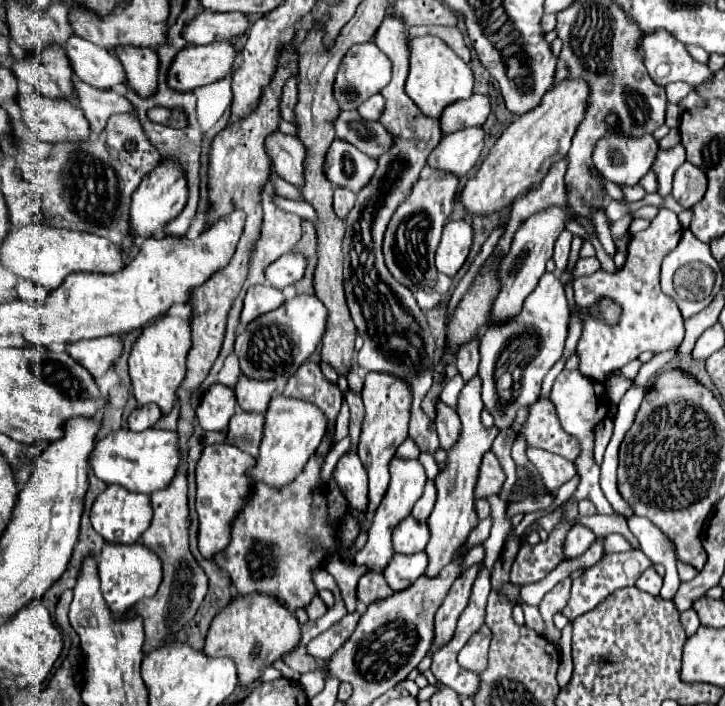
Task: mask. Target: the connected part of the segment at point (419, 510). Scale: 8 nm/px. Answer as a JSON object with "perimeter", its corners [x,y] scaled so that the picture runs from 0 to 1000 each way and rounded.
{"perimeter":[[[590,678],[588,683],[588,691],[585,691],[585,700],[582,705],[571,714],[568,720],[568,728],[577,734],[577,737],[588,737],[593,731],[600,711],[601,711],[603,694],[597,680]]]}

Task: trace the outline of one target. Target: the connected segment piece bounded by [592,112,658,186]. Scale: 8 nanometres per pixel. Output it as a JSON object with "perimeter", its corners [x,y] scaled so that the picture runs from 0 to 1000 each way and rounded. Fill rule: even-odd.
{"perimeter":[[[841,159],[841,164],[836,164],[836,170],[841,170],[841,193],[836,193],[836,198],[825,198],[825,204],[819,207],[819,235],[825,238],[825,244],[830,249],[836,249],[839,255],[850,258],[850,261],[880,261],[880,255],[897,241],[902,224],[905,224],[905,212],[908,212],[908,201],[902,198],[899,190],[891,193],[852,193],[852,164],[847,164],[847,159]]]}

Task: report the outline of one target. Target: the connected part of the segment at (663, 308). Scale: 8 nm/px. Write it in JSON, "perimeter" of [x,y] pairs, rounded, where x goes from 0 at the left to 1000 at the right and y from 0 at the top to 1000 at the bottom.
{"perimeter":[[[910,292],[910,300],[897,314],[897,320],[872,334],[863,374],[852,388],[822,385],[817,391],[792,397],[792,422],[800,436],[817,433],[830,419],[844,422],[858,433],[858,448],[850,462],[836,462],[828,453],[808,450],[803,479],[794,493],[803,530],[833,544],[841,527],[863,518],[883,499],[897,496],[902,501],[910,501],[919,496],[930,496],[941,487],[943,450],[930,425],[924,425],[910,411],[910,374],[916,363],[935,348],[938,334],[941,334],[941,320],[935,314],[935,306],[927,297]]]}

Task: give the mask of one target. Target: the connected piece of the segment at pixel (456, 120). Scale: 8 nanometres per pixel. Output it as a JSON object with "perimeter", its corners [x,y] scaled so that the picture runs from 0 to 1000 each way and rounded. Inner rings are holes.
{"perimeter":[[[651,133],[643,142],[634,142],[632,147],[621,147],[615,159],[607,164],[607,181],[612,190],[632,187],[646,178],[665,178],[676,161],[676,142],[673,136]]]}

